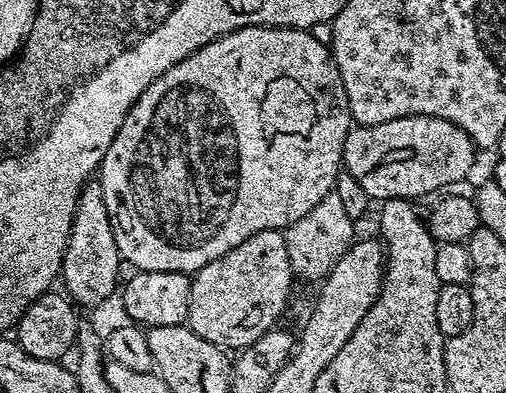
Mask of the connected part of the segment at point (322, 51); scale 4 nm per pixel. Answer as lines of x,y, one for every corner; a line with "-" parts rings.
247,26
229,34
223,34
221,38
215,38
210,44
206,44
194,51
190,56
186,56
186,60
174,64
165,74
153,80
146,88
146,92
142,92
142,96
138,96
138,100
128,109
127,116
122,120
122,124
110,144
110,148
106,148
106,156
100,162
98,171
98,181
102,188
102,200
106,204
106,212
110,216
110,228
114,228
114,240
118,244
118,252
127,265
129,262
130,265
136,266
132,268
137,271
178,272
179,274
191,276
197,270
201,270
206,264
210,264
210,260
218,260
218,256
226,256
226,252
230,252
230,248
238,248
238,244
242,244
242,240
250,240
250,236
254,236
258,232
266,232
267,230
283,232
287,230
290,224
302,220
302,216
306,216
306,212
310,212
310,208
314,208
314,204
318,204
318,200
322,200
326,195
333,193
336,177
342,172
344,141
354,123
352,121
352,113
348,107
348,101
346,100
346,88
342,84
342,76
338,72
335,62
330,57
329,47
325,43
323,46
314,35
315,33
307,30
291,30
285,26

